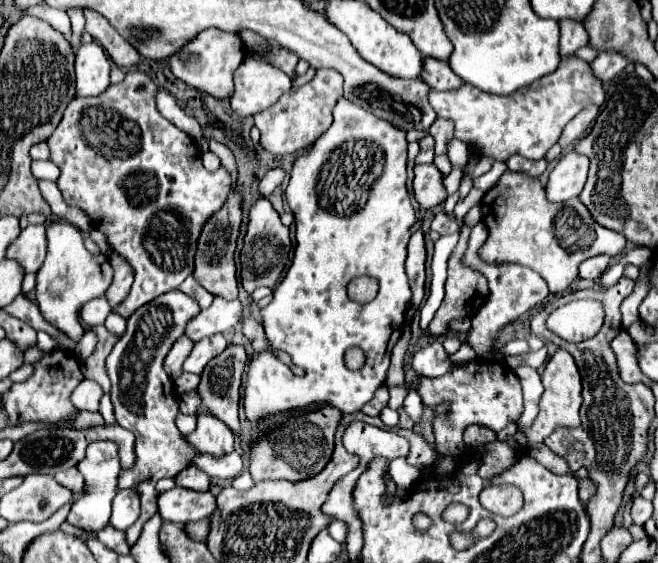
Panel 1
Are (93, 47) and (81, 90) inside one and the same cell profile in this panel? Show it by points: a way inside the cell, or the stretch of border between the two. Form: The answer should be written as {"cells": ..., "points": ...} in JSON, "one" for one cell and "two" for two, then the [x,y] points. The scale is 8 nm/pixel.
{"cells":"one","points":[[90,69]]}

